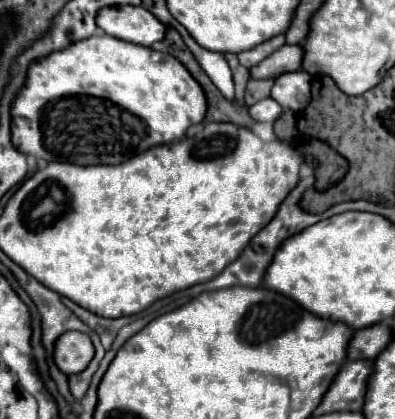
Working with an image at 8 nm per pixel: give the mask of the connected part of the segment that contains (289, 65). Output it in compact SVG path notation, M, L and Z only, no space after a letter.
M284 44L280 50L276 50L264 62L260 62L254 70L250 70L250 74L254 78L278 78L280 74L298 70L302 64L302 56L304 56L302 46Z

